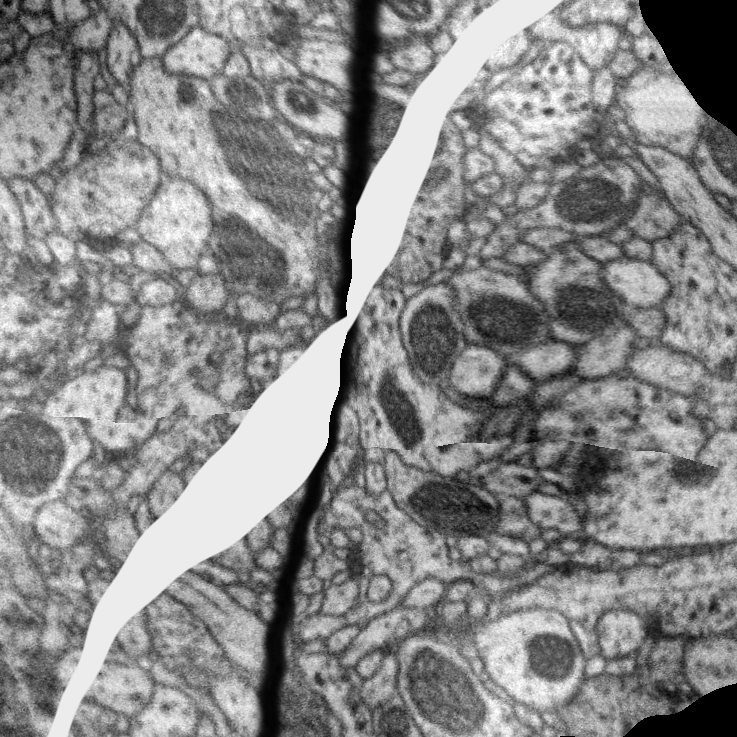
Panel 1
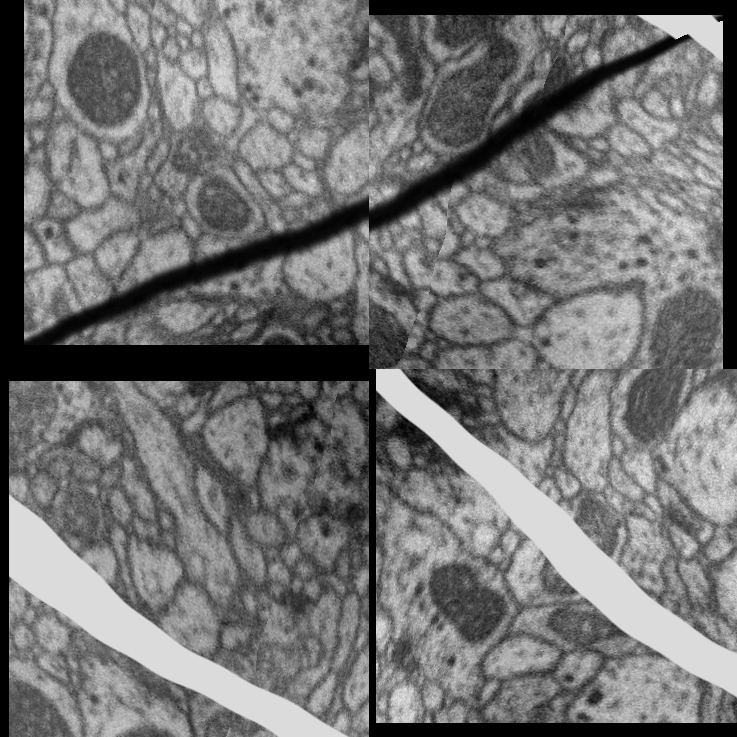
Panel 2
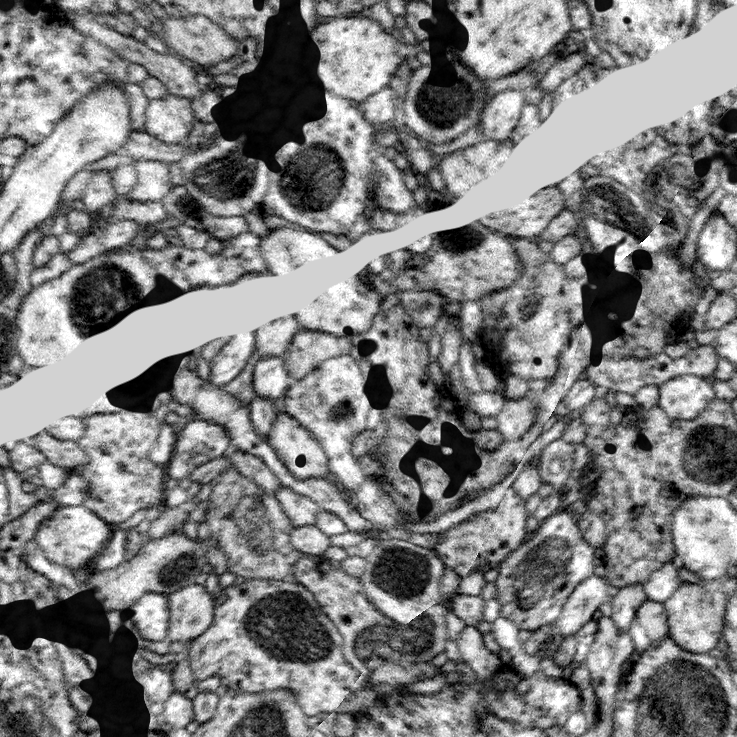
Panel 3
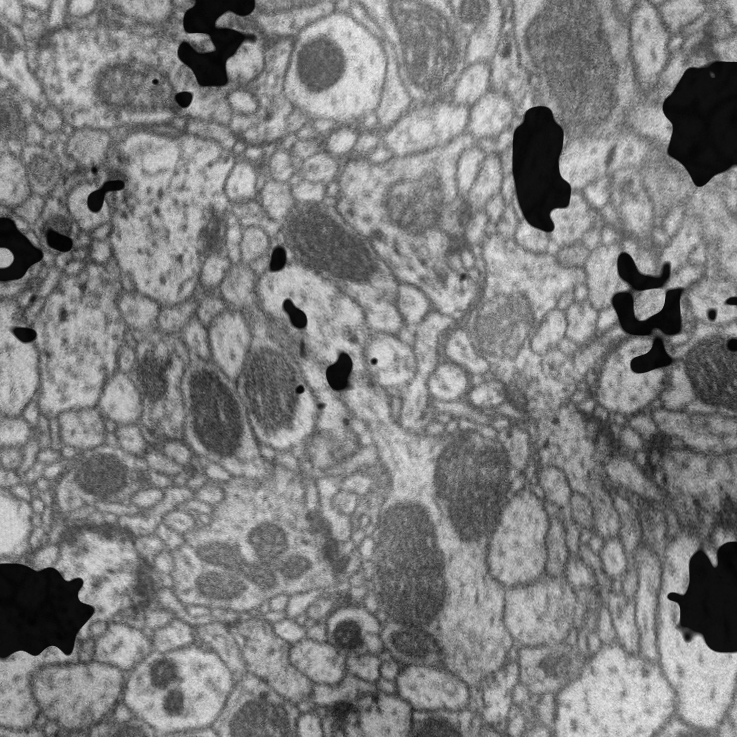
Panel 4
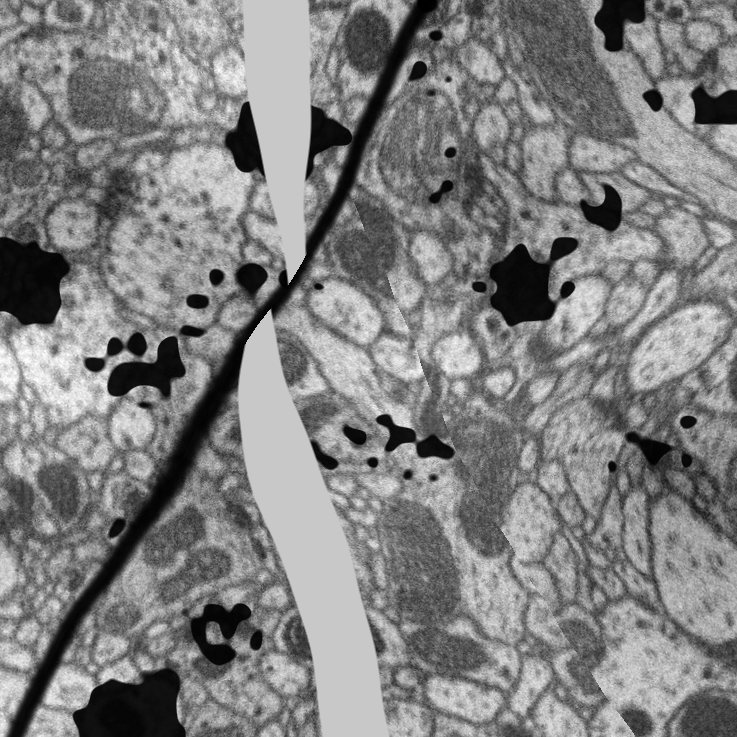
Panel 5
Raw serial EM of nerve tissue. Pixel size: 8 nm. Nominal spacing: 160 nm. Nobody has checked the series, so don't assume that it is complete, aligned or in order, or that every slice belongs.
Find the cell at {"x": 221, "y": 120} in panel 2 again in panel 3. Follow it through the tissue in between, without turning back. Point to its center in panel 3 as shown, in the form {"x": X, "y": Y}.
{"x": 153, "y": 184}

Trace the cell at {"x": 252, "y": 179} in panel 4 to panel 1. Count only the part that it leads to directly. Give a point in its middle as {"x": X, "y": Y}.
{"x": 550, "y": 513}

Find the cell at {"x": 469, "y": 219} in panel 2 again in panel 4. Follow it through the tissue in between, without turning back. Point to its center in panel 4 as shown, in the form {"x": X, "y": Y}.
{"x": 102, "y": 574}

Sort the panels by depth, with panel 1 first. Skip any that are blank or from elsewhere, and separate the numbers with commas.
1, 4, 5, 3, 2

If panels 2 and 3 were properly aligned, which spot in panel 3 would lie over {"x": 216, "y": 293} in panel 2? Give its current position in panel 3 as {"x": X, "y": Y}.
{"x": 373, "y": 171}

